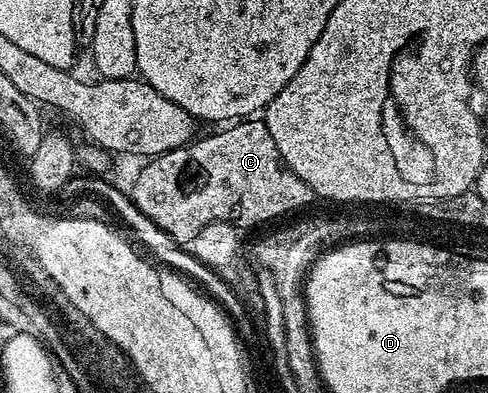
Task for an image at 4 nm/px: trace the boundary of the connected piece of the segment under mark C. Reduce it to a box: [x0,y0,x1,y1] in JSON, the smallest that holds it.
[129,119,313,243]

